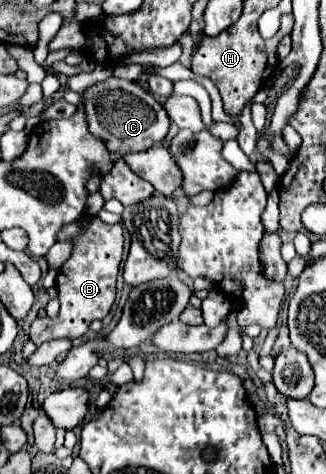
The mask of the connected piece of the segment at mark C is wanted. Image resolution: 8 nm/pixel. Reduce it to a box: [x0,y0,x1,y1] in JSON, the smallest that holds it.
[84,77,170,155]

